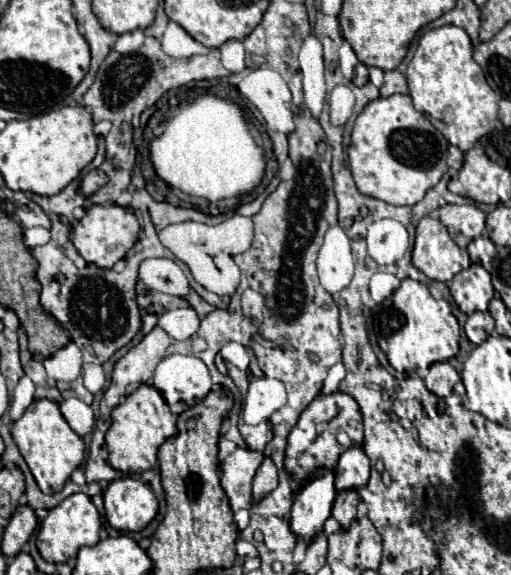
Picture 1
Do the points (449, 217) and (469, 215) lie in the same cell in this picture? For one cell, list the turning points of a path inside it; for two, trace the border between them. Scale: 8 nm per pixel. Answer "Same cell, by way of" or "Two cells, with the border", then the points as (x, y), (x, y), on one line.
Same cell, by way of (460, 215)

